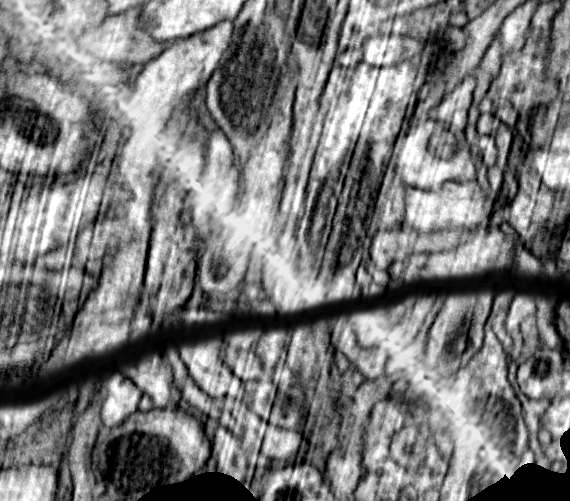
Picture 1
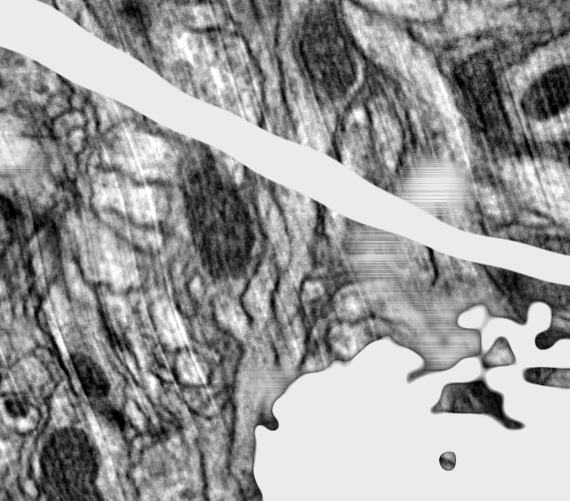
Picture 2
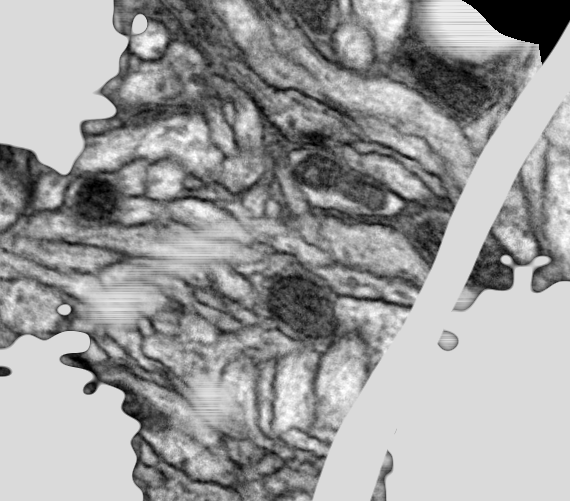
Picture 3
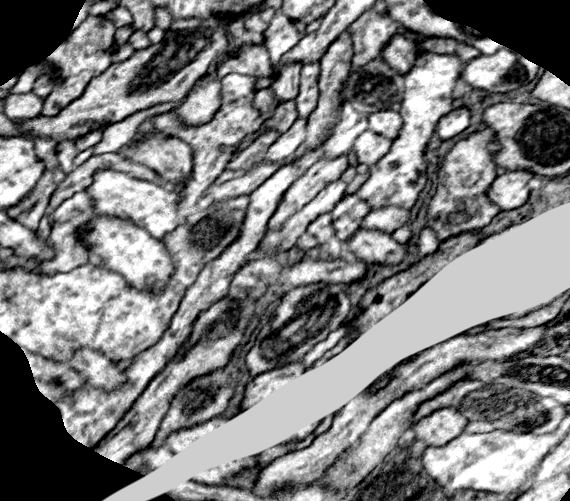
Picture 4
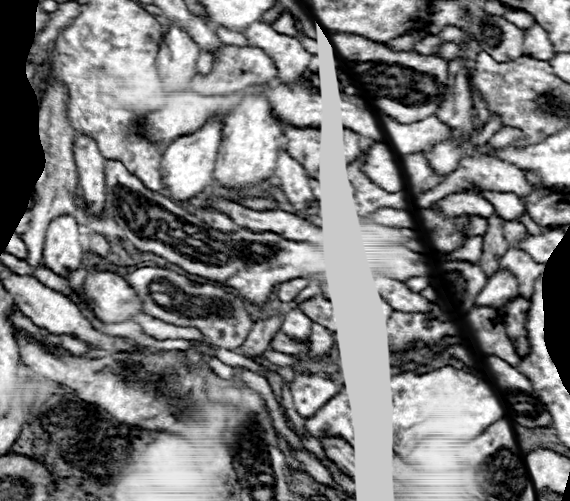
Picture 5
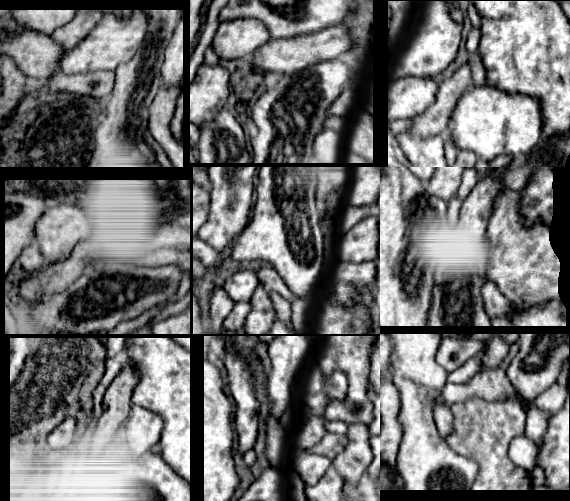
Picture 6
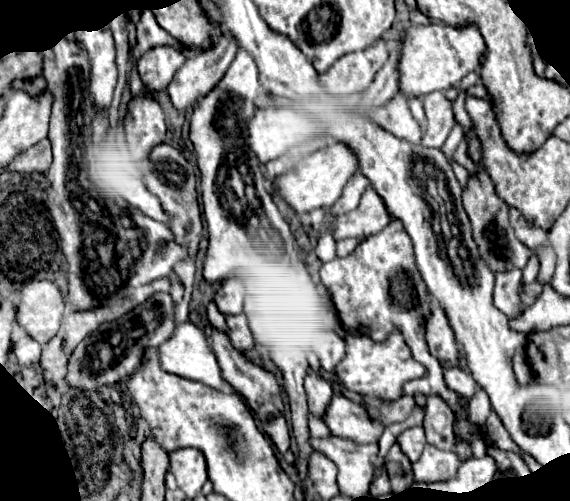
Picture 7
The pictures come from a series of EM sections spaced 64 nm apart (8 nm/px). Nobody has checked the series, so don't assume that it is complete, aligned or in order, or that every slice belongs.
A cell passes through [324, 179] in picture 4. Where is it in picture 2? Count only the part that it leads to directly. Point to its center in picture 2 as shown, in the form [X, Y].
[291, 338]

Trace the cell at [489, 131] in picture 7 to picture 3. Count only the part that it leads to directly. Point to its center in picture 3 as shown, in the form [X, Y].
[177, 495]

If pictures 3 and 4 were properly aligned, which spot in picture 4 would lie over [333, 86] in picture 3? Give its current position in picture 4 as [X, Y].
[409, 392]

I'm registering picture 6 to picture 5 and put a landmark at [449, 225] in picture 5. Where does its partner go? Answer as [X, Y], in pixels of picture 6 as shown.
[348, 395]

